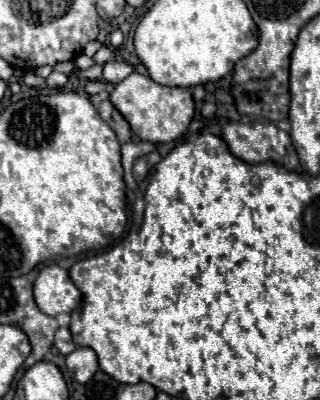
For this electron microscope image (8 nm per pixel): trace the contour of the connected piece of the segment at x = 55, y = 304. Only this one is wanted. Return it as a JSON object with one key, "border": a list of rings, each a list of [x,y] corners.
{"border":[[[46,265],[38,273],[34,297],[38,309],[50,317],[56,317],[58,313],[72,313],[82,301],[82,295],[72,283],[68,271],[58,265]]]}

